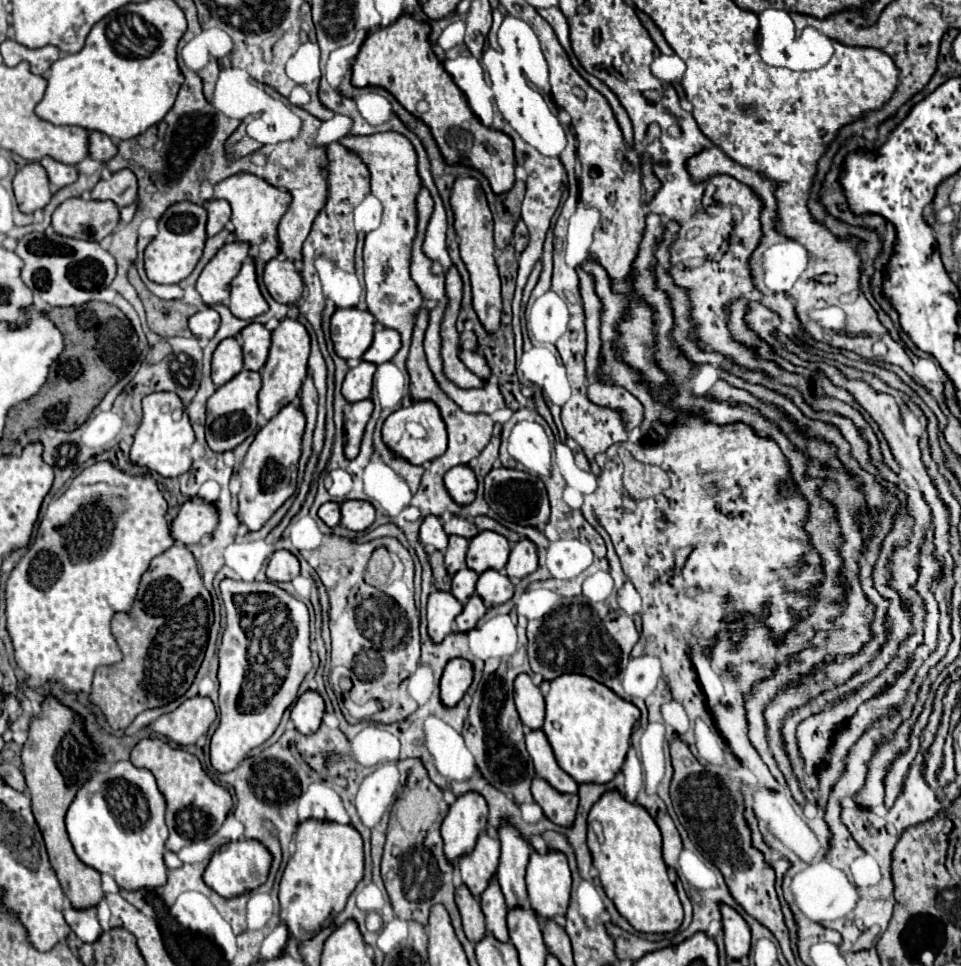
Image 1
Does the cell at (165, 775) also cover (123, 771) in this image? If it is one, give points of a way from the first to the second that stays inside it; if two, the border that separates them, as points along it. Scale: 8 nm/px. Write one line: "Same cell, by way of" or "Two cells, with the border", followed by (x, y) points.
Two cells, with the border (129, 761), (134, 766), (145, 768), (152, 772), (156, 779), (158, 790), (166, 799), (165, 823), (169, 830), (166, 848)

